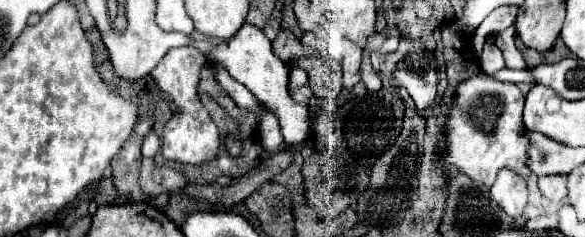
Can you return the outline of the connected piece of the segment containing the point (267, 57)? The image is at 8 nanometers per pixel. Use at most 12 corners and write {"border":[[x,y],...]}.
{"border":[[244,23],[206,53],[224,63],[302,145],[310,111],[290,97],[288,69],[260,27]]}

